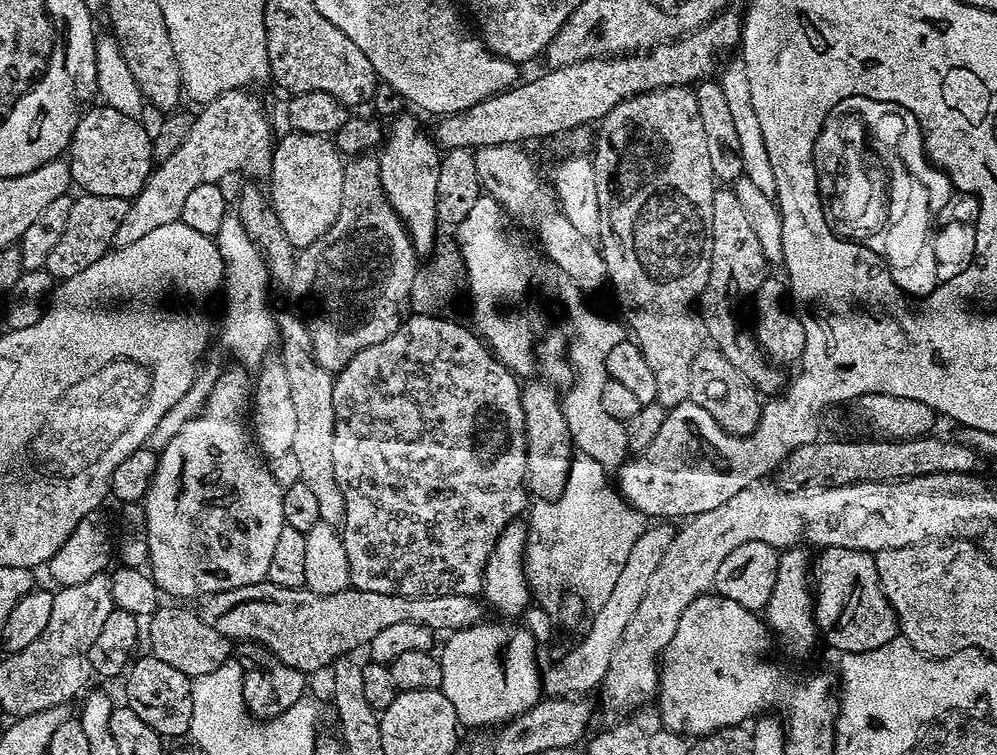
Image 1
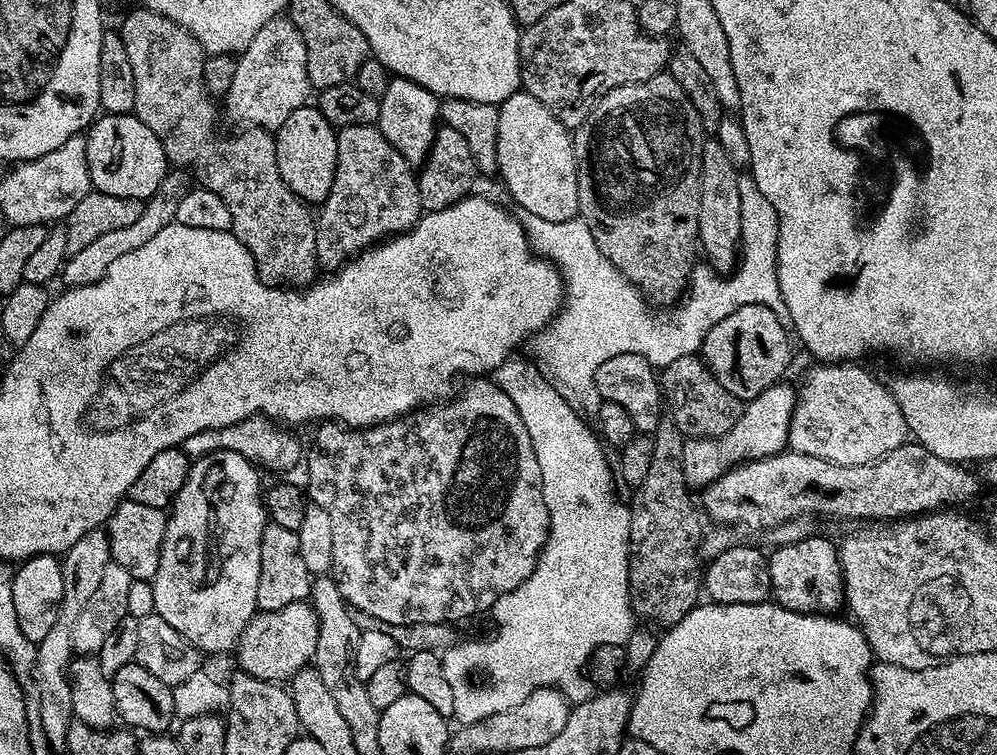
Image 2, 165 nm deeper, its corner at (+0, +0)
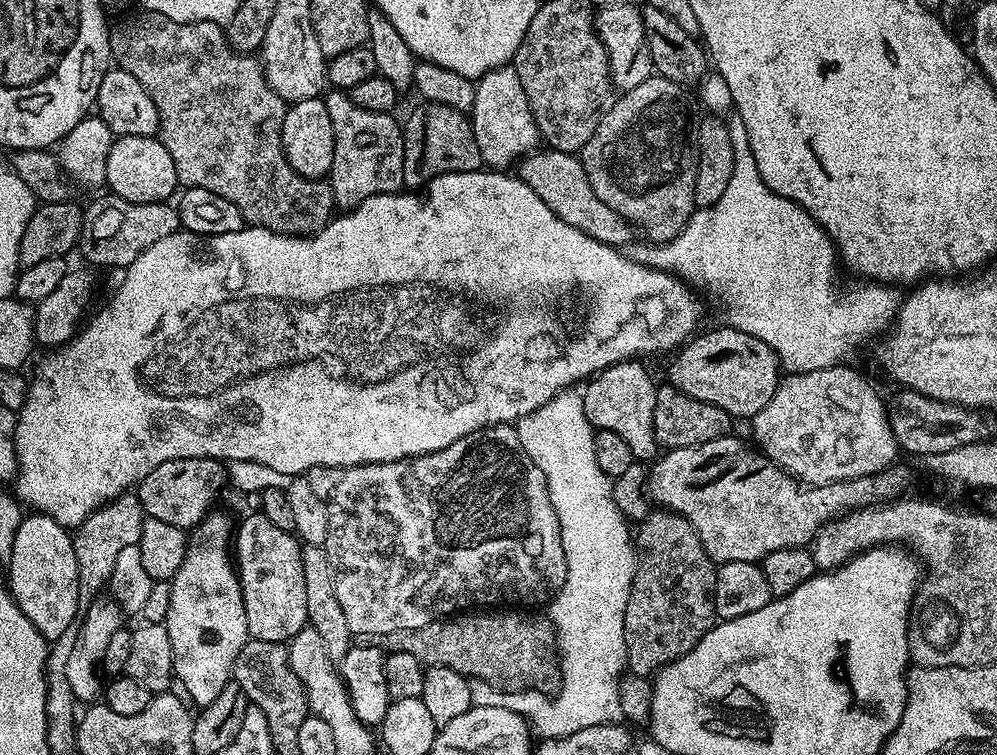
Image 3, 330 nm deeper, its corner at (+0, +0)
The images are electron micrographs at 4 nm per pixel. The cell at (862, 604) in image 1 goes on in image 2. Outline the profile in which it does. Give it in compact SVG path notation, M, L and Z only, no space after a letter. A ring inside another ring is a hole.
M809 534L803 540L794 544L783 544L777 547L776 553L771 553L768 561L770 582L772 583L771 599L781 604L786 610L795 612L810 612L813 614L836 614L845 603L844 575L840 572L840 554L837 545L831 544L824 536Z

